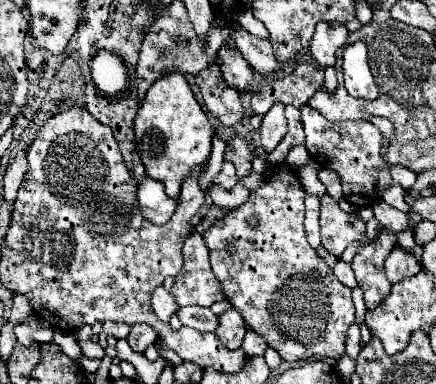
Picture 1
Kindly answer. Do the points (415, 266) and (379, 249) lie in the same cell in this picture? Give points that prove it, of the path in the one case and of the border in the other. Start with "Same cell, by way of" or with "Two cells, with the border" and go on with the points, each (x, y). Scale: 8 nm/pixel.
Two cells, with the border (393, 285), (387, 279), (385, 271), (385, 261), (386, 258), (390, 255), (390, 252), (392, 252), (392, 250), (397, 246)

